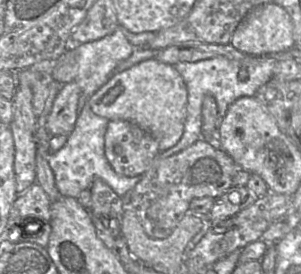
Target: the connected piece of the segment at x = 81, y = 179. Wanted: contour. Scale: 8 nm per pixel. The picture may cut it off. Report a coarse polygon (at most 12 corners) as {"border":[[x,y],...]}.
{"border":[[85,102],[64,146],[48,155],[61,196],[96,178],[130,206],[141,176],[117,174],[105,157],[109,120]]}

